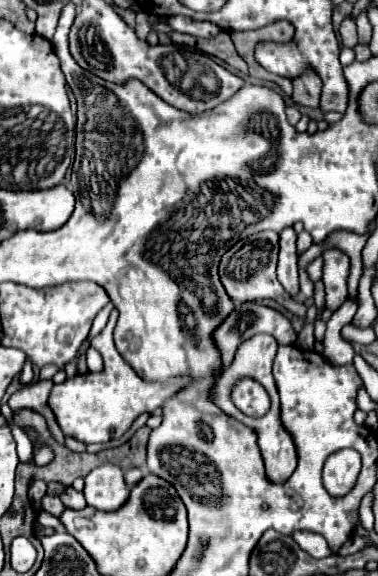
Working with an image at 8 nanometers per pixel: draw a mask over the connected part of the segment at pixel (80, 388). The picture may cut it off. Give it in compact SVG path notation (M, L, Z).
M112 310L106 328L92 340L94 348L104 358L104 370L100 374L76 374L62 384L54 384L50 394L50 408L54 410L62 432L86 444L120 438L142 412L160 408L184 384L182 378L170 378L168 382L144 382L144 378L138 378L138 374L126 362L122 362L122 356L114 350L112 332L116 318L118 310Z

